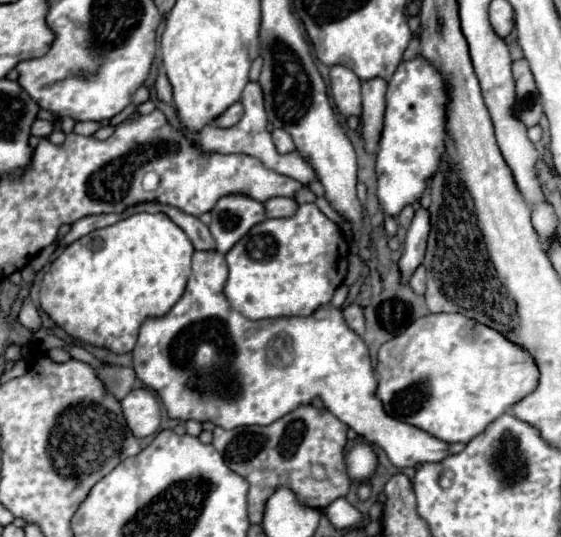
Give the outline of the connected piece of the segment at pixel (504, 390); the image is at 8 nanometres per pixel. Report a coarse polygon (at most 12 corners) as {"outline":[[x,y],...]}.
{"outline":[[460,313],[380,347],[390,417],[468,443],[538,367]]}

